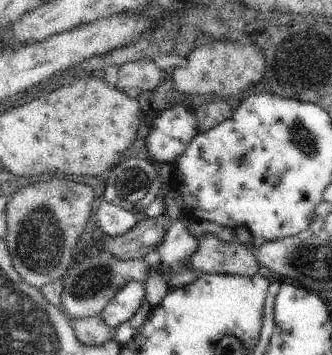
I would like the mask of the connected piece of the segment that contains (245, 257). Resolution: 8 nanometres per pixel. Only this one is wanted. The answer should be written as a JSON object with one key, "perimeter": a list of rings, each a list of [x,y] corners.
{"perimeter":[[[214,234],[198,238],[198,250],[190,260],[190,270],[198,270],[200,274],[252,278],[258,274],[258,268],[260,264],[246,246],[224,242]]]}

